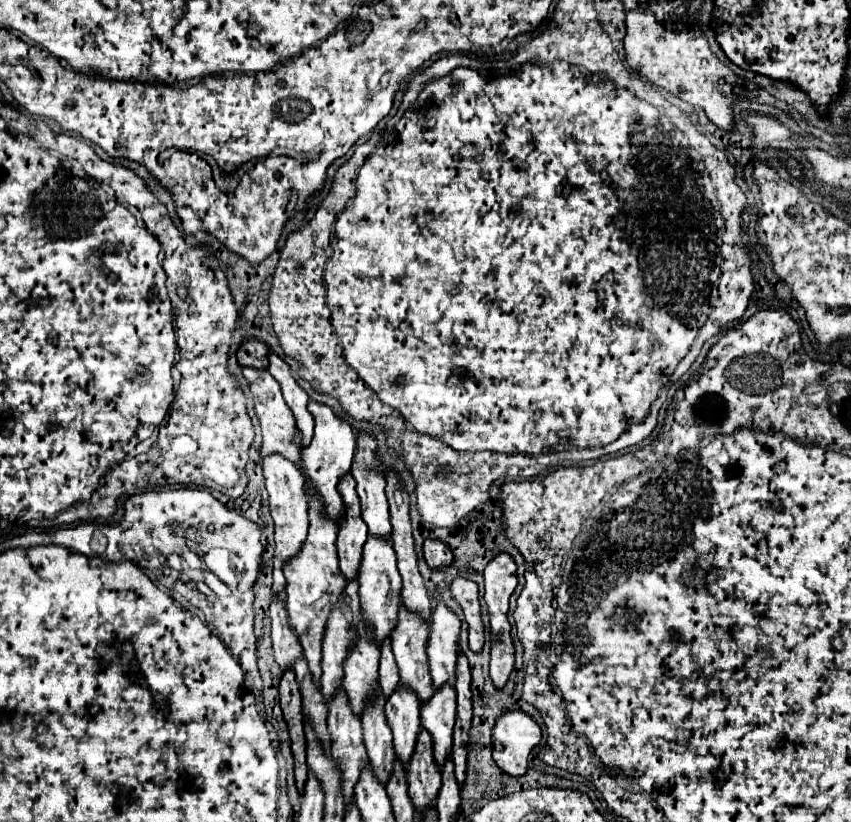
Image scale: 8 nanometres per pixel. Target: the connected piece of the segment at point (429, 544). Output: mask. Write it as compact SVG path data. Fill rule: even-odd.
M426 539L424 541L424 559L430 567L444 567L452 561L452 551L440 539Z

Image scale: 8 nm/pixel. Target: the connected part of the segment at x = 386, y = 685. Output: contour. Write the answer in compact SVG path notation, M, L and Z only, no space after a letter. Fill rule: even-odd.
M386 637L380 645L380 669L378 669L378 675L380 675L380 687L384 691L384 695L388 697L388 693L392 693L392 689L396 689L398 685L398 667L396 667L396 661L394 661L394 653L392 653L392 645L390 645L390 639Z

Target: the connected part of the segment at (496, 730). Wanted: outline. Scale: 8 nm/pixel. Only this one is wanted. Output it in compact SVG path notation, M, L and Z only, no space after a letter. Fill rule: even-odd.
M504 711L492 727L492 757L508 775L524 775L528 755L540 743L538 723L524 711Z

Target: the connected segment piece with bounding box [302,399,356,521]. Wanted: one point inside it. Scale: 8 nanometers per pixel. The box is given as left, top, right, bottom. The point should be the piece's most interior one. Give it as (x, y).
(329, 456)

